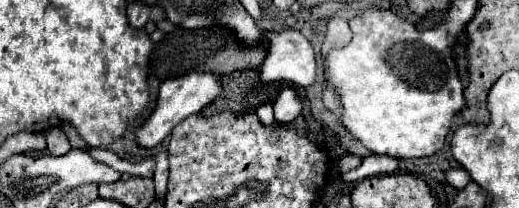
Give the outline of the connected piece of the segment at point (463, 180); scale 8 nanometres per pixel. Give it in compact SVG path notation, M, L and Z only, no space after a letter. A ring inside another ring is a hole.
M451 168L451 170L447 170L445 178L453 188L463 188L463 186L467 186L471 182L471 176L467 174L465 168Z

